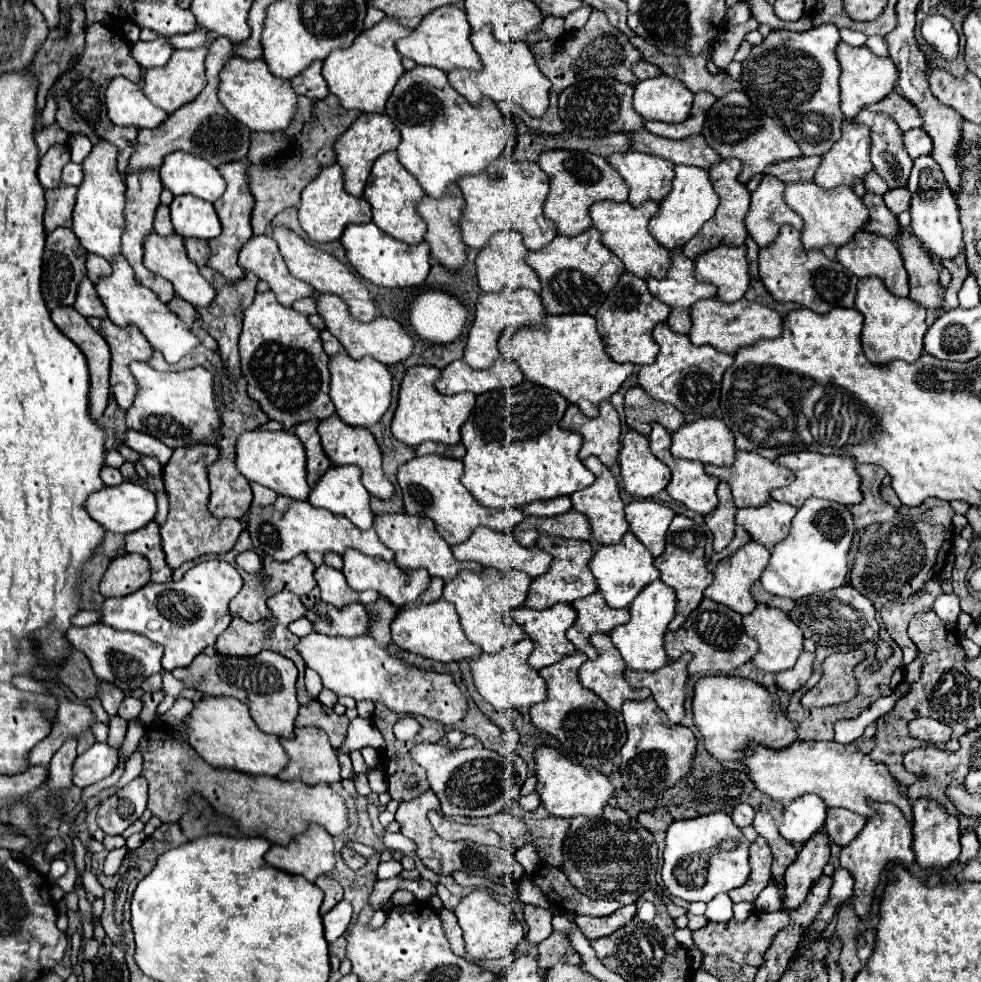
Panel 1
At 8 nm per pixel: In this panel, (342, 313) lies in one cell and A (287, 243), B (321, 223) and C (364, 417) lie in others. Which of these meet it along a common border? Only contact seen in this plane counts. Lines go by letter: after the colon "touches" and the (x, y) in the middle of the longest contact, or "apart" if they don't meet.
A: touches (348, 307)
B: apart
C: touches (365, 356)

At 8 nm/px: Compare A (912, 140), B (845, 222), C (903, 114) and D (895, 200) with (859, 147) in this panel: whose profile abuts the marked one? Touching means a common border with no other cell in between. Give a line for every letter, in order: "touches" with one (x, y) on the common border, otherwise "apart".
A: apart
B: touches (831, 191)
C: apart
D: apart

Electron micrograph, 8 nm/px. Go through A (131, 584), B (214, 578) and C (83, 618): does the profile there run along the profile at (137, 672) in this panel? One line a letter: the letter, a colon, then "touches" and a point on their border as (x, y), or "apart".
A: apart
B: touches (140, 634)
C: touches (86, 626)

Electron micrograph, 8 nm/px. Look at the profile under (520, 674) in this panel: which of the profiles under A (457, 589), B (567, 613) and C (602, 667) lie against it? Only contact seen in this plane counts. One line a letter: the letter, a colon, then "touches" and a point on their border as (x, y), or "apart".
A: touches (504, 648)
B: touches (530, 654)
C: apart

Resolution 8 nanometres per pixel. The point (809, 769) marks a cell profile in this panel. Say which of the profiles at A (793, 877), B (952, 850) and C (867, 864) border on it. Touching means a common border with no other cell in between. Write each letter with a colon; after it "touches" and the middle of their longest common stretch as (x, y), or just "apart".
A: apart
B: touches (912, 812)
C: touches (889, 803)

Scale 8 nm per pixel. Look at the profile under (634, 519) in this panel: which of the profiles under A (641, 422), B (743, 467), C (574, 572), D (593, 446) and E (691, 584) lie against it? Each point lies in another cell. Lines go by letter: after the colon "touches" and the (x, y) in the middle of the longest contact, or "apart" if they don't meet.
A: apart
B: apart
C: apart
D: apart
E: touches (665, 538)

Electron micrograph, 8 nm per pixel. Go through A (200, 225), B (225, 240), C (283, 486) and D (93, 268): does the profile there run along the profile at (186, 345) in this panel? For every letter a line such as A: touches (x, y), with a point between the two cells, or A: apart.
A: apart
B: apart
C: apart
D: touches (104, 277)

